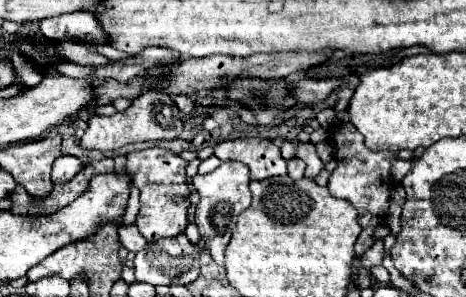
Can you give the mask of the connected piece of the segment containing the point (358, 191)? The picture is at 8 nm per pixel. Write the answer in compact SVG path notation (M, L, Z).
M336 122L330 128L330 138L334 140L334 158L338 162L336 170L328 180L330 194L334 198L348 200L360 214L372 214L378 218L386 216L390 202L390 166L396 158L410 160L414 152L412 150L372 152L364 146L362 134L350 122Z

